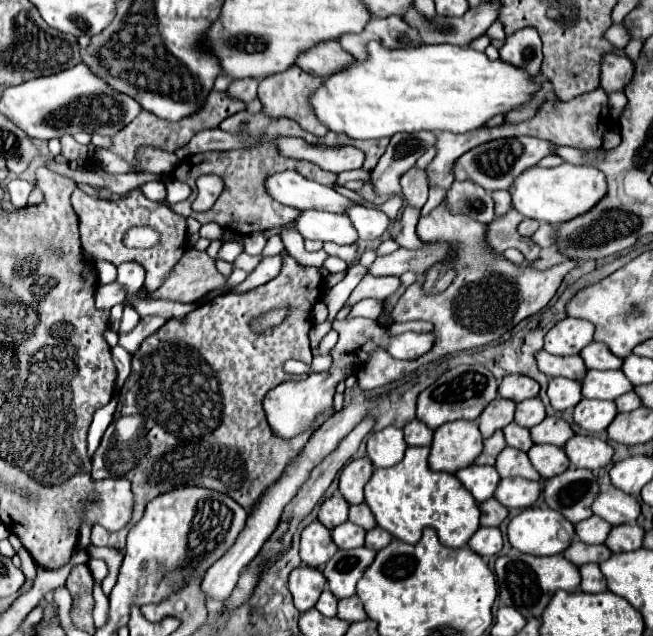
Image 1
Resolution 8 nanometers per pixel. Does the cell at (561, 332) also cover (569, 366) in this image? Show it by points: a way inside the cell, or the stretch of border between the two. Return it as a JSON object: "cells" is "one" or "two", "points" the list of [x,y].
{"cells":"two","points":[[543,350],[547,351],[548,353],[551,353],[552,355],[562,357],[580,354]]}

